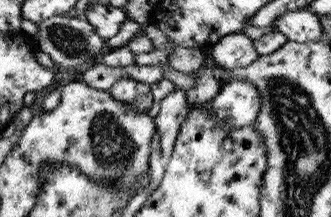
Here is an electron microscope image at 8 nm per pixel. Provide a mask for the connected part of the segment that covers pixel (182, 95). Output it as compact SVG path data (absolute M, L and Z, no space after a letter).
M175 88L155 105L152 118L156 131L159 134L159 150L162 158L170 158L173 144L188 114L186 90Z

